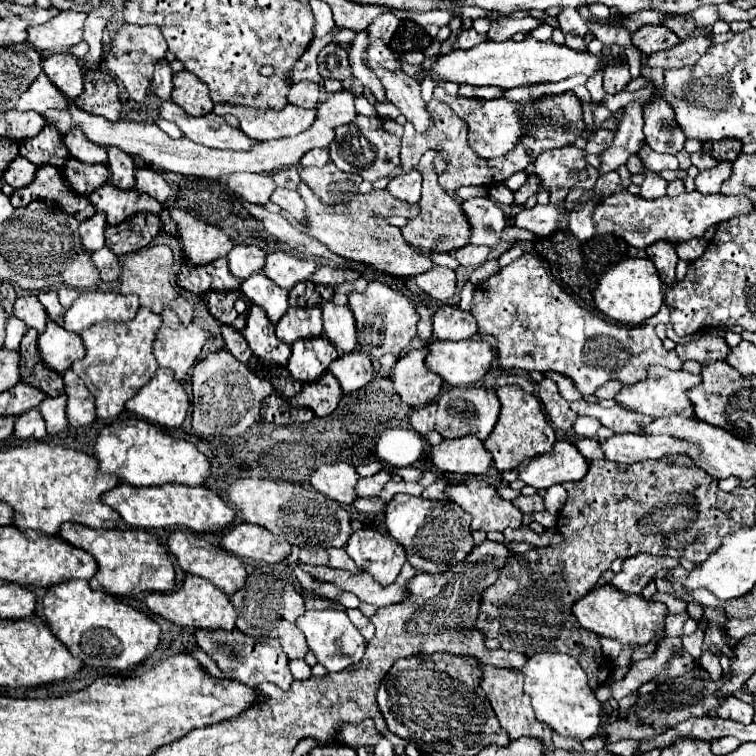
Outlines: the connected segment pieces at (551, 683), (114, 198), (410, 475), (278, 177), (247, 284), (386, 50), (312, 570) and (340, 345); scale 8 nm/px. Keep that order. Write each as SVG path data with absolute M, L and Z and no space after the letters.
M559 652L533 654L527 658L521 672L525 676L523 690L533 700L533 710L537 714L537 720L551 726L561 736L587 740L597 734L601 722L601 704L595 698L595 692L587 684L587 674L573 656Z
M105 182L103 188L91 192L89 198L97 210L103 210L107 214L109 224L119 224L121 220L127 220L139 212L161 212L161 204L155 202L151 196L141 194L135 188L115 188L111 182Z
M384 463L382 465L382 470L387 470L393 474L397 474L407 482L418 482L420 477L422 476L422 471L414 466L408 466L405 468L396 468Z
M289 166L289 168L283 168L279 172L273 174L273 180L277 186L281 188L289 188L289 190L295 190L297 184L299 184L299 172L297 172L297 166Z
M255 272L247 280L243 280L241 292L253 304L261 306L267 312L269 320L275 322L275 324L289 308L289 302L287 302L287 294L289 292L283 292L283 288L279 288L273 280L263 276L263 272Z
M383 40L367 46L367 66L381 80L387 98L417 130L423 132L431 120L425 112L425 102L421 100L421 86L401 70L401 62Z
M302 563L299 564L299 567L305 573L311 574L315 580L331 582L331 584L339 586L341 590L353 592L361 602L373 604L377 608L397 604L397 602L407 598L407 588L403 586L403 582L395 582L395 584L383 588L369 574L361 574L361 572L351 574L351 572L335 570L329 566L311 566Z
M323 302L323 336L333 342L339 354L353 352L357 344L355 318L351 308L337 306L333 302Z

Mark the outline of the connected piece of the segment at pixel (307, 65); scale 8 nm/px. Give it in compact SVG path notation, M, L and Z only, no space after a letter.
M335 26L325 38L315 38L311 42L311 46L307 48L307 52L299 58L297 66L293 68L293 82L299 82L299 80L313 80L313 82L321 82L321 76L317 72L317 56L319 52L325 48L325 44L329 44L338 32L338 28Z

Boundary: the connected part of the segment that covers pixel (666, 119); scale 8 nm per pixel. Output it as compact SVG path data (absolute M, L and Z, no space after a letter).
M649 98L643 104L643 118L645 118L645 142L655 152L677 154L683 150L685 136L683 130L675 124L675 110L665 100Z

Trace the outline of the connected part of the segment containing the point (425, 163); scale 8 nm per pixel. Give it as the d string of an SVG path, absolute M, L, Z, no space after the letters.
M427 150L421 158L421 162L417 164L417 170L423 174L423 196L419 200L421 204L421 214L413 220L407 222L407 226L401 228L401 234L405 238L407 244L415 246L415 248L423 248L423 252L453 252L455 248L461 248L469 242L469 224L467 218L461 210L459 200L447 196L447 192L435 182L435 170L433 170L433 158L437 152Z

